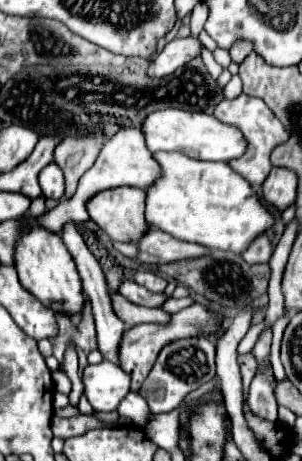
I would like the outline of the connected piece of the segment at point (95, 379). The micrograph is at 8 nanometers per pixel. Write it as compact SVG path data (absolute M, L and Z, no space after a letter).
M102 360L96 366L84 368L84 392L98 412L112 412L130 392L130 374L118 364Z

